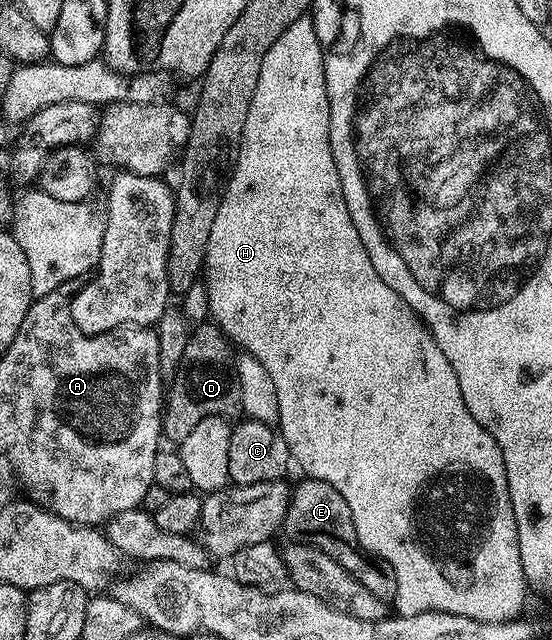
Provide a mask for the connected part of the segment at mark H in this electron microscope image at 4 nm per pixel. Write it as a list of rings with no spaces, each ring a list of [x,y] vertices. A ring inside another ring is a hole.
[[[307,16],[296,20],[296,24],[288,24],[288,28],[284,28],[280,40],[276,40],[276,44],[272,44],[272,48],[268,48],[268,52],[264,56],[264,64],[260,64],[260,76],[256,80],[256,92],[252,96],[252,108],[248,108],[248,120],[244,120],[244,136],[238,149],[238,159],[234,161],[234,169],[230,171],[230,179],[226,182],[226,191],[220,200],[220,212],[216,212],[216,220],[212,223],[212,232],[208,236],[204,281],[208,288],[210,318],[222,329],[223,334],[233,339],[235,343],[238,341],[245,353],[256,356],[256,360],[260,360],[260,364],[264,364],[268,376],[272,376],[272,385],[276,388],[276,404],[278,405],[276,426],[282,435],[282,439],[288,444],[291,459],[297,465],[298,462],[302,465],[303,471],[301,473],[305,477],[324,480],[328,484],[332,484],[332,488],[336,488],[336,492],[340,492],[340,496],[344,496],[344,500],[348,500],[348,508],[352,508],[352,520],[356,524],[356,536],[362,549],[367,554],[387,562],[392,568],[392,572],[396,572],[396,596],[392,603],[393,609],[396,608],[395,611],[404,616],[416,616],[420,612],[442,611],[452,612],[453,615],[468,616],[470,619],[484,620],[485,622],[515,621],[521,615],[518,613],[521,612],[522,605],[526,602],[528,587],[524,568],[520,564],[520,544],[516,530],[516,516],[512,512],[511,496],[508,492],[507,469],[504,468],[502,449],[496,444],[495,438],[468,412],[452,364],[448,364],[448,358],[444,356],[444,352],[440,351],[440,346],[436,344],[435,338],[430,335],[429,330],[426,329],[426,323],[419,318],[418,313],[395,290],[388,288],[388,284],[384,284],[380,272],[376,272],[376,268],[372,268],[372,260],[368,260],[364,240],[360,240],[360,232],[356,232],[356,224],[352,224],[352,216],[348,212],[348,204],[344,200],[344,188],[340,184],[340,176],[336,172],[336,160],[332,156],[330,105],[328,104],[328,88],[324,76],[324,56],[316,36],[313,17]]]

